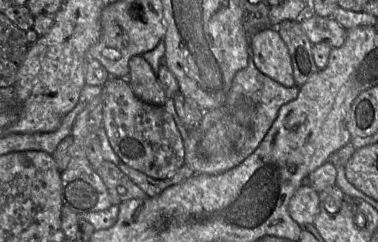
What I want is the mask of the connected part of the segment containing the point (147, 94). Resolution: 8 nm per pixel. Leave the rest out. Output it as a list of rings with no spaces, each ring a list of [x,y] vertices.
[[[142,55],[133,56],[129,60],[129,74],[126,79],[140,100],[153,105],[165,104],[165,91],[151,65]]]

